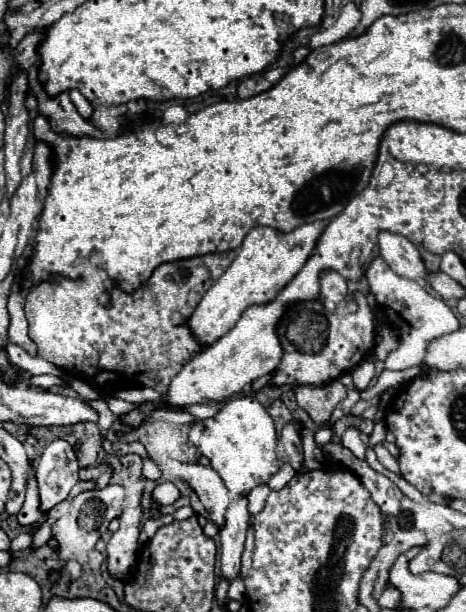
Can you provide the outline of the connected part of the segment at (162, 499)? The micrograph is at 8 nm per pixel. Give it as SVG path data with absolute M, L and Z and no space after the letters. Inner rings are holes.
M161 483L155 487L153 491L153 499L159 503L159 505L171 505L175 503L177 499L181 497L179 489L173 485L173 483Z

